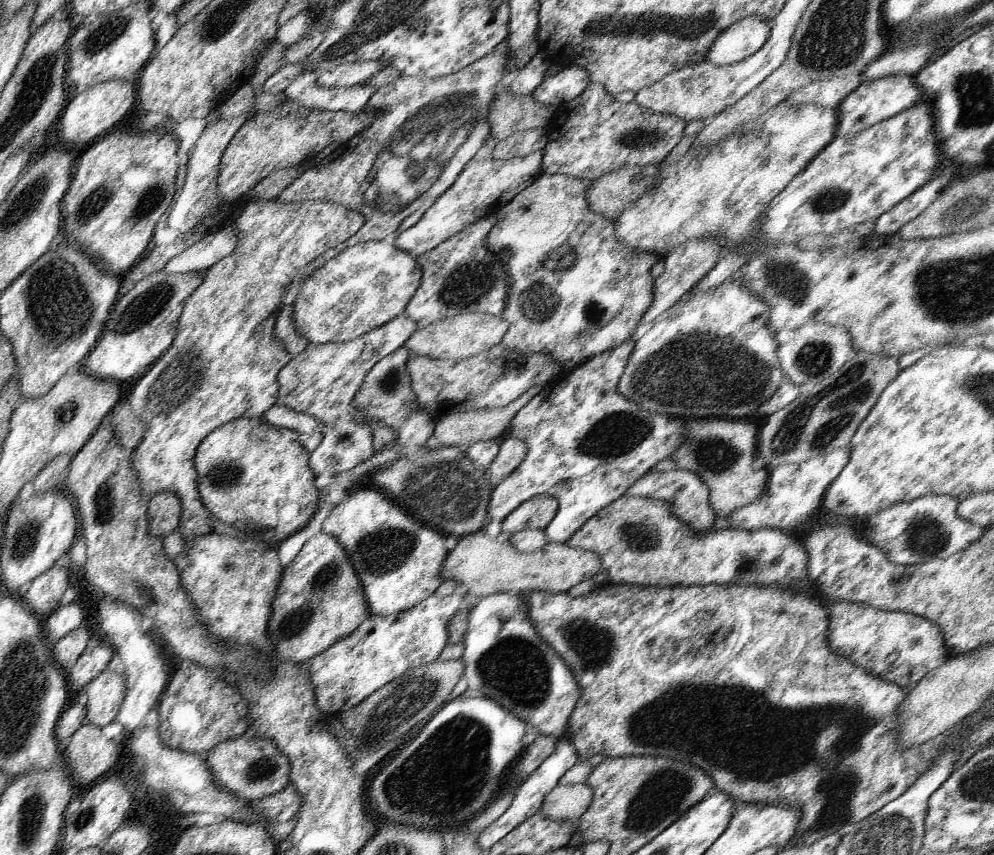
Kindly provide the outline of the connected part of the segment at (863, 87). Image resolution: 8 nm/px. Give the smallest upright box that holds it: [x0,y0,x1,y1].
[834,76,920,136]

